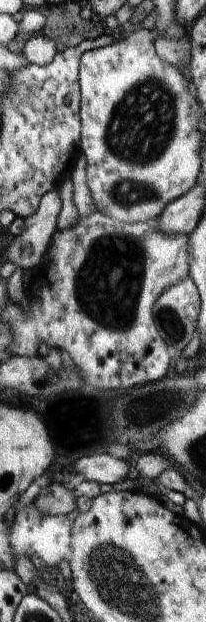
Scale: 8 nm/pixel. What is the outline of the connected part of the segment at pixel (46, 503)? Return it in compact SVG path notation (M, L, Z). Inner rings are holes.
M50 484L40 490L33 504L48 515L67 515L76 509L77 496L64 484Z

